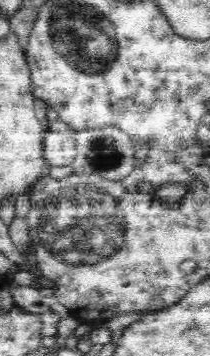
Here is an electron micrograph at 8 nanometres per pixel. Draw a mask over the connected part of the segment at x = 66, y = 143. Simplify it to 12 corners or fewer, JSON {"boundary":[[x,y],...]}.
{"boundary":[[47,130],[44,159],[49,166],[71,165],[73,135]]}

